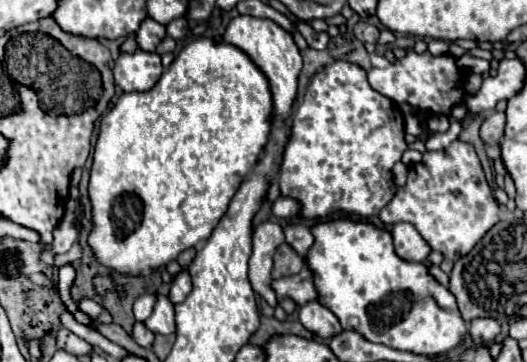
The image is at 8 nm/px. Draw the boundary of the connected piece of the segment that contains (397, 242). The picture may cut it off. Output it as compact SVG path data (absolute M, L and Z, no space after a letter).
M398 222L392 228L392 236L394 236L394 250L404 260L424 262L432 252L428 242L418 234L416 226L410 222Z

